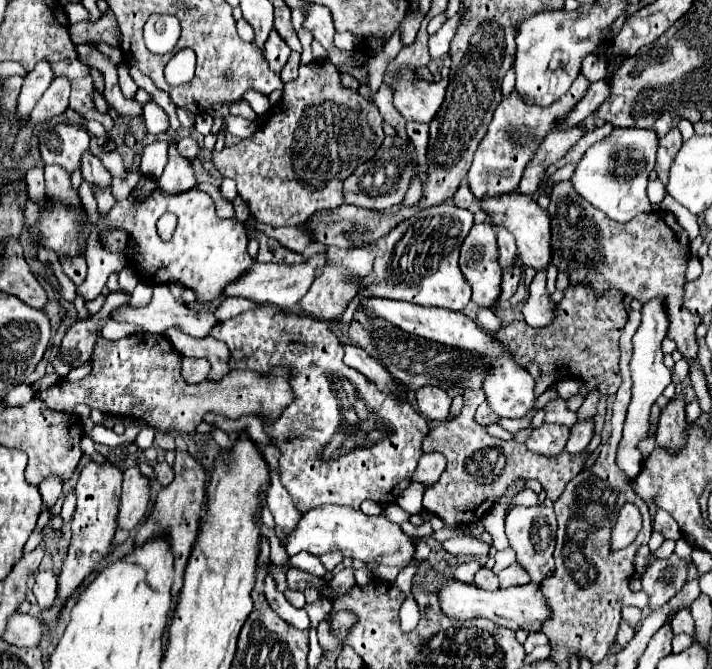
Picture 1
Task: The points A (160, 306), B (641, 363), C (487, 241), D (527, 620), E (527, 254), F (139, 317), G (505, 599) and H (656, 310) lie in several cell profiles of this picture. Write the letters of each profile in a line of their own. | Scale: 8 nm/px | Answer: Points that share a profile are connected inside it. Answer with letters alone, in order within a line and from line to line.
A F
B H
C
D G
E

